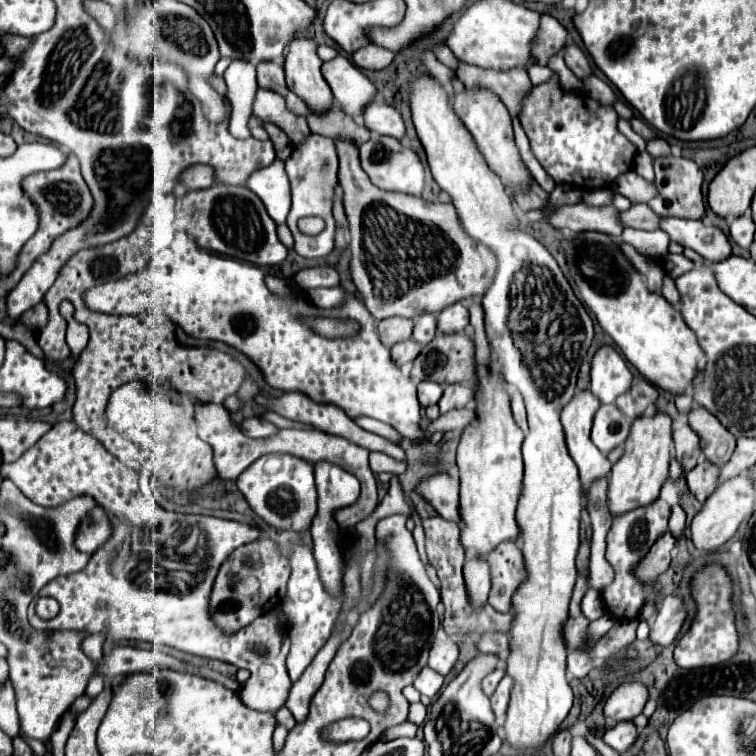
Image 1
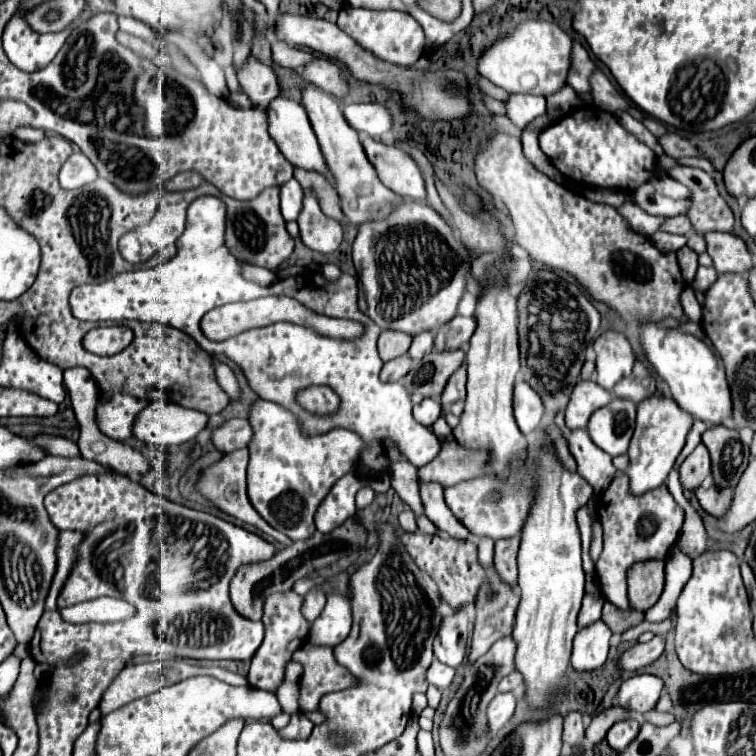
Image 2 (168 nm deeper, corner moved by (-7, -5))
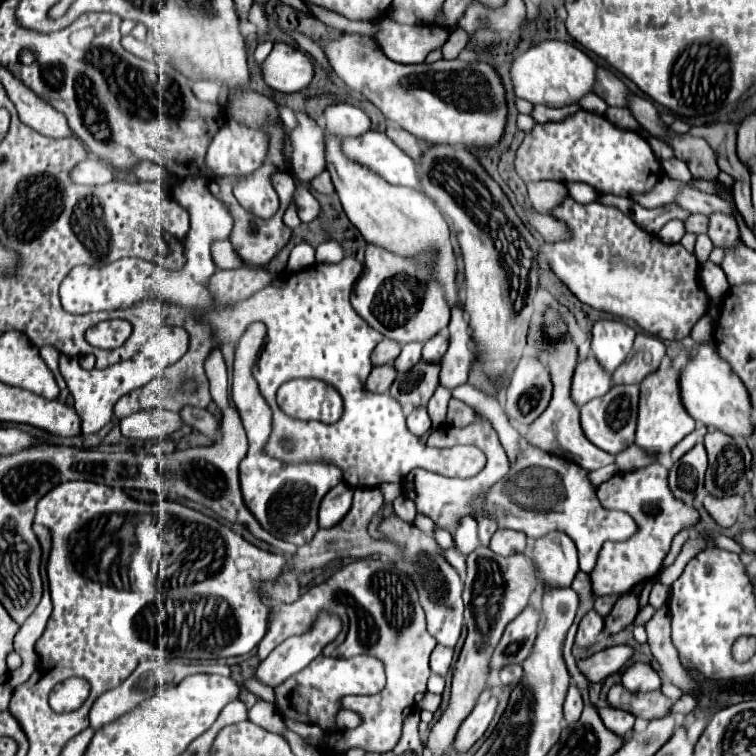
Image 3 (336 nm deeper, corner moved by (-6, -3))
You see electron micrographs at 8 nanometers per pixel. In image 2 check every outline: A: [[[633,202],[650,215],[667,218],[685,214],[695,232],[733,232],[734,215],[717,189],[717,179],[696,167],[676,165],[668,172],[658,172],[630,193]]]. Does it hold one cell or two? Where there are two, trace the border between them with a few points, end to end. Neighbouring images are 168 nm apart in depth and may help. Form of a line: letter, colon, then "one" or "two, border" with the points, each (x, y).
A: two, border (667, 172), (669, 176), (681, 182), (689, 191), (689, 206), (685, 210), (685, 214)

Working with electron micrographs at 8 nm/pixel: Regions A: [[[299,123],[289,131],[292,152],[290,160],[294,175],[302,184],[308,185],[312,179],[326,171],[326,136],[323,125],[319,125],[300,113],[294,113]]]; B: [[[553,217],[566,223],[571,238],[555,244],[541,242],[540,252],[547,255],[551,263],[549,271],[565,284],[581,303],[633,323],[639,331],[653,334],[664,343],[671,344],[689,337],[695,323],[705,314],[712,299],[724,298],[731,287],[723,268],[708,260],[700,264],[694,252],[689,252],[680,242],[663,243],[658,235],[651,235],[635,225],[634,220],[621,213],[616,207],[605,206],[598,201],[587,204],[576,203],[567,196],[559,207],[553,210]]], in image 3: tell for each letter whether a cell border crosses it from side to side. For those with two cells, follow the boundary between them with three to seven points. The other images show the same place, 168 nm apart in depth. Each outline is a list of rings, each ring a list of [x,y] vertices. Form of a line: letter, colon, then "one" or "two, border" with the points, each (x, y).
A: one
B: two, border (700, 264), (699, 283), (711, 300)

